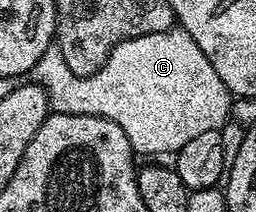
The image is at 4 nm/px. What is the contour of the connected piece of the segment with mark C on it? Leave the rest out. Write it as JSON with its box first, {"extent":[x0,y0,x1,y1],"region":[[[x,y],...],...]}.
{"extent":[32,28,230,156],"region":[[[181,28],[148,36],[136,36],[132,40],[116,44],[106,63],[92,76],[76,76],[76,72],[68,68],[58,45],[52,44],[34,66],[32,78],[37,85],[46,89],[53,113],[100,116],[120,124],[120,128],[124,128],[128,136],[130,149],[138,156],[170,153],[173,155],[200,133],[209,130],[221,131],[230,117],[230,90],[224,80],[216,76],[212,60],[208,60],[208,56],[200,52],[200,44],[196,44],[196,40],[192,40],[192,36],[188,36],[188,32]]]}

